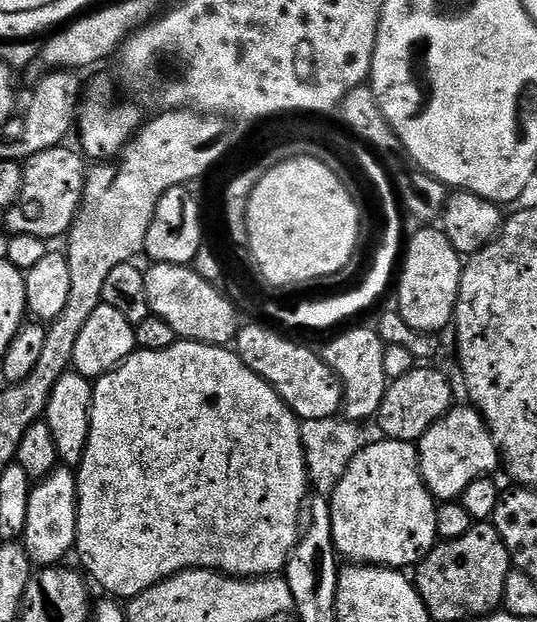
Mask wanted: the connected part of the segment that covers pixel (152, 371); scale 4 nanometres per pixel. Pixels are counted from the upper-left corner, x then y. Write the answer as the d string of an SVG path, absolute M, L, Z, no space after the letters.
M177 341L170 349L161 351L137 349L115 371L95 380L92 388L92 411L88 416L88 444L84 460L76 471L74 551L75 554L80 554L79 566L95 586L97 583L102 590L112 594L109 596L117 600L131 601L146 589L158 585L163 579L169 579L171 575L179 575L182 571L218 571L222 575L248 581L253 577L272 577L287 568L288 558L292 556L302 534L300 510L303 507L305 510L306 500L310 495L307 459L300 436L301 420L297 419L266 380L258 377L258 373L254 373L240 360L235 350L224 345L191 341Z

